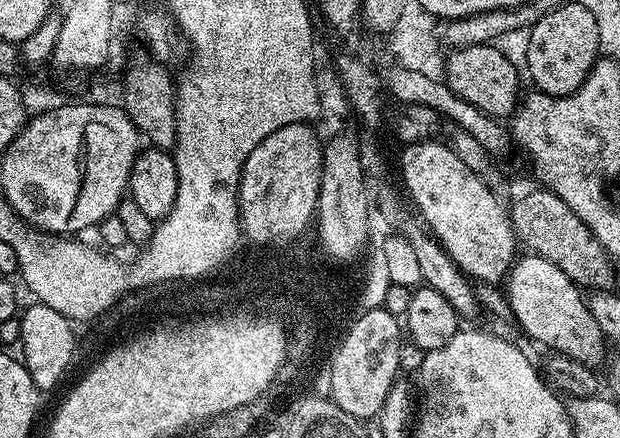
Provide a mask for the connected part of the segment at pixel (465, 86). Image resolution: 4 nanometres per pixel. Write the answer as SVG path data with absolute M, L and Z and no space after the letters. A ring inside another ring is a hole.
M471 43L467 49L450 50L447 57L448 62L444 64L443 75L447 80L447 86L456 95L469 100L471 105L494 117L509 117L517 110L519 96L522 94L522 76L515 68L510 67L507 60L502 59L499 52L491 49L490 44Z

